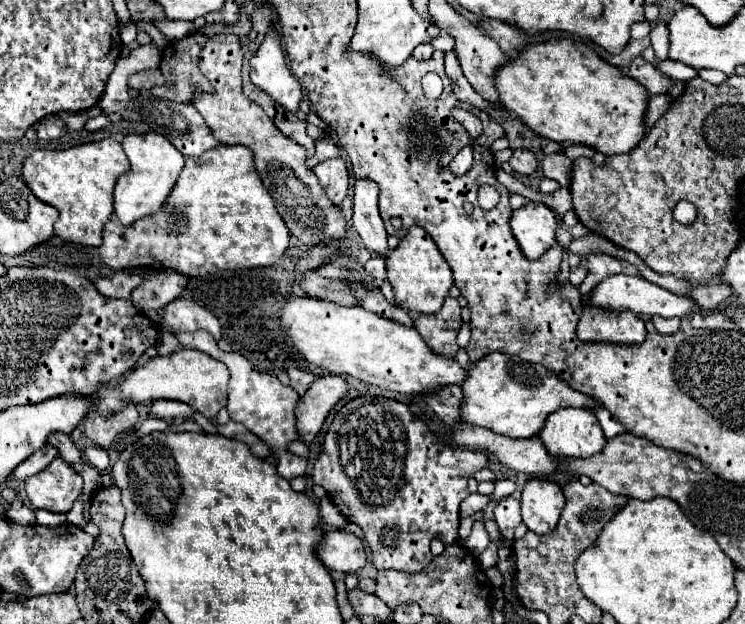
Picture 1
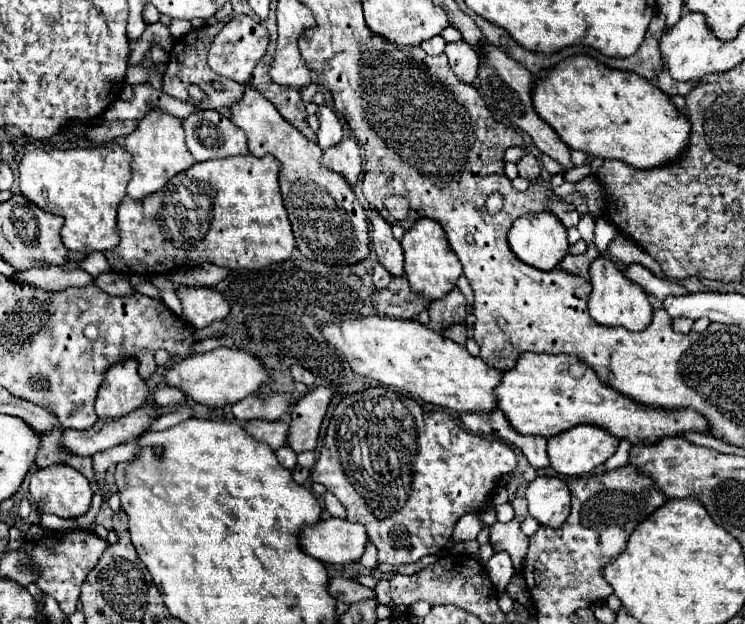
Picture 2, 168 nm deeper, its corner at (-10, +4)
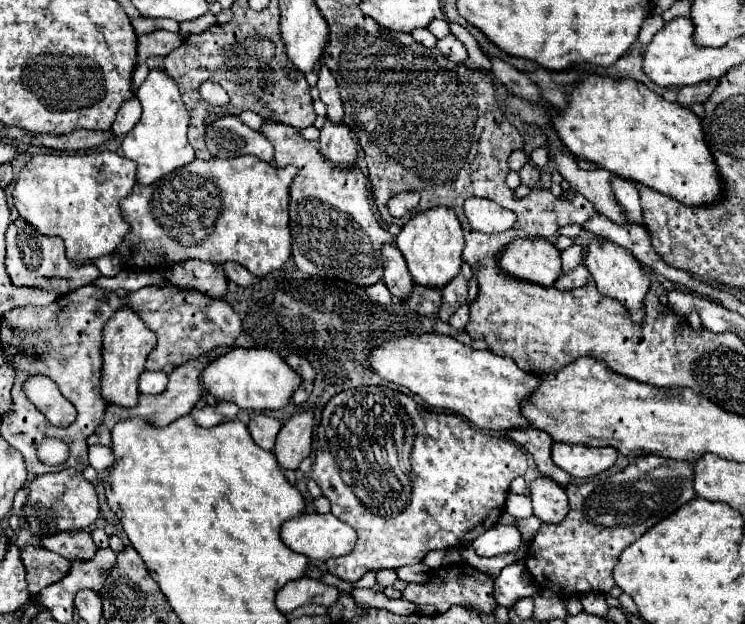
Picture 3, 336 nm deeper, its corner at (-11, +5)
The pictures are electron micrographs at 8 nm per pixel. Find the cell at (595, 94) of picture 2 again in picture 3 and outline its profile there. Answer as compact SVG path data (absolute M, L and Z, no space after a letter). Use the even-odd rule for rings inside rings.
M588 75L578 83L572 91L568 109L560 111L554 117L554 127L560 141L568 147L568 151L580 159L592 161L598 167L640 185L646 185L662 195L672 195L676 201L694 207L700 203L714 203L724 195L724 187L720 183L720 173L716 171L716 163L708 145L704 143L704 131L700 119L686 107L678 103L668 103L656 93L652 93L646 85L634 79L602 79L600 75Z

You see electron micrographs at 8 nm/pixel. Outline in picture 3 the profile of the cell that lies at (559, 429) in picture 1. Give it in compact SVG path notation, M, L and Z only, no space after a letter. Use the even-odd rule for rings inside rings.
M554 443L554 463L578 479L590 479L616 463L618 451L612 447L588 447L572 443Z

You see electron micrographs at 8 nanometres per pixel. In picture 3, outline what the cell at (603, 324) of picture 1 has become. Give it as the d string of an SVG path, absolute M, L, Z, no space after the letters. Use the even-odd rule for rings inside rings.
M592 239L584 251L584 265L594 277L596 287L602 295L616 297L618 301L622 301L622 305L630 311L636 323L644 319L644 295L648 293L650 279L644 273L642 265L636 261L636 257L628 249L612 243L610 239Z

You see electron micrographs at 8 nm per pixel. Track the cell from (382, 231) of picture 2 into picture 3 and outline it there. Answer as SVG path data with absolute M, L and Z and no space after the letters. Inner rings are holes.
M386 245L382 255L384 255L384 285L390 289L396 301L404 303L404 299L408 299L414 287L414 279L406 269L406 261L402 253L396 249L396 245L390 247Z

